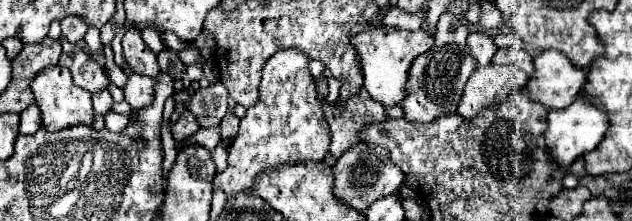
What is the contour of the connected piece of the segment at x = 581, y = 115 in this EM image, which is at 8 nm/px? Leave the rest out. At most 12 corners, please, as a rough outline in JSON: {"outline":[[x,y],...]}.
{"outline":[[580,94],[548,112],[546,146],[568,168],[608,132],[608,116]]}

